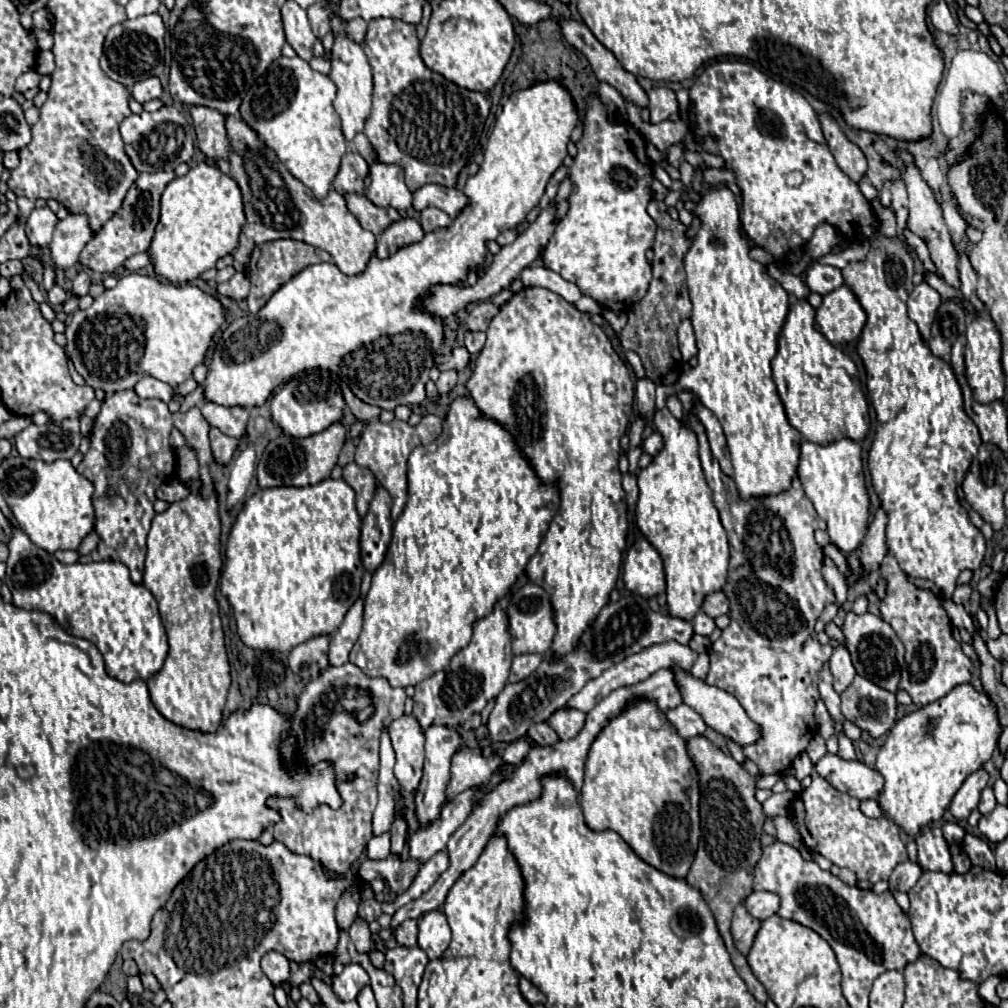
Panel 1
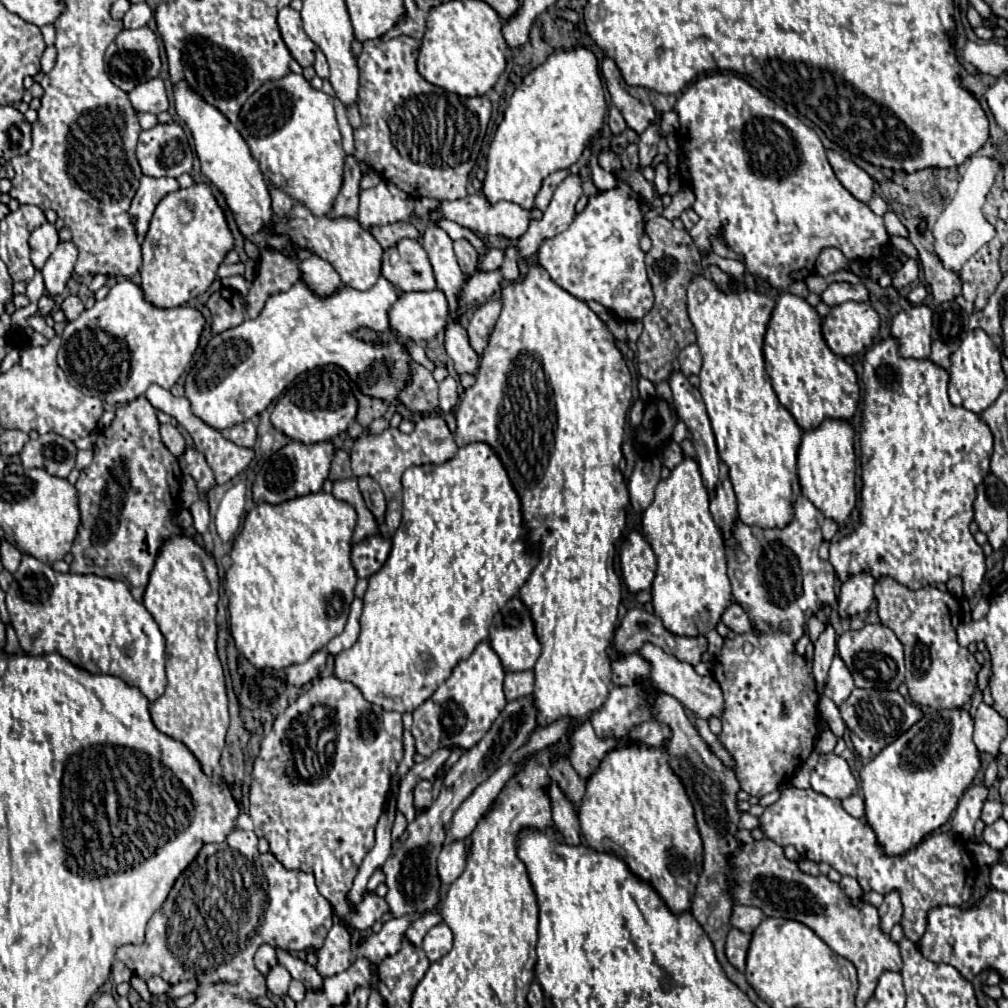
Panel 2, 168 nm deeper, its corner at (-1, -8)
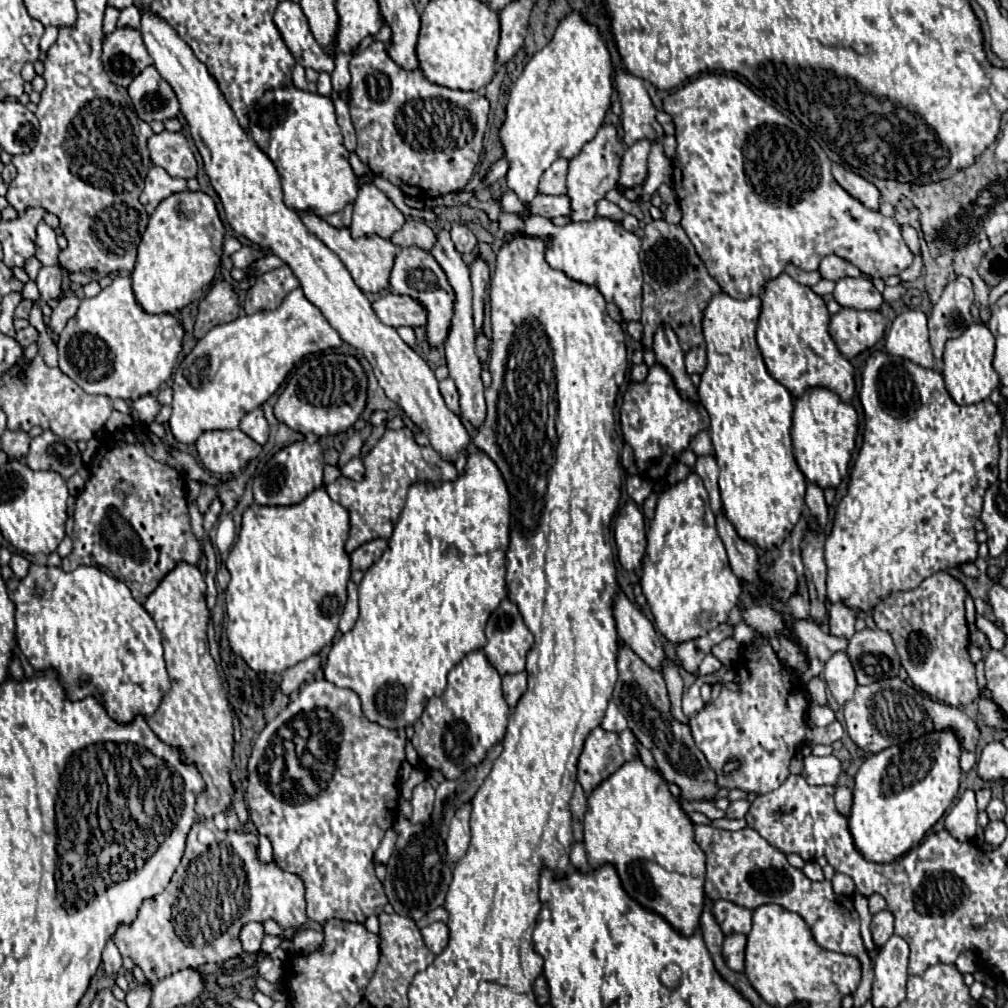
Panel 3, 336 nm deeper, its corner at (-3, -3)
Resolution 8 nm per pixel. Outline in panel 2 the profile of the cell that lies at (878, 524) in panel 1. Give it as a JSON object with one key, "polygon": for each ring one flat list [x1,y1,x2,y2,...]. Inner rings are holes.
{"polygon":[[869,573,853,575,847,583,841,585,837,597,837,613,841,619,849,619,869,609,873,601,873,577]]}

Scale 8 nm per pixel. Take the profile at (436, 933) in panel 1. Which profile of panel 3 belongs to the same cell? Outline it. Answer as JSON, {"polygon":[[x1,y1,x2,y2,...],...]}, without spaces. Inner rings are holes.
{"polygon":[[433,922,429,926,425,926,421,930,423,934,423,940,425,940,425,946,433,952,433,954,441,954,443,948,447,946,449,942,449,928,445,922]]}

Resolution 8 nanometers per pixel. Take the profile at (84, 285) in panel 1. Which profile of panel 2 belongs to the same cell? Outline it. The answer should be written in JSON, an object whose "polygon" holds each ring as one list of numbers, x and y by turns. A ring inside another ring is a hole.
{"polygon":[[69,295,69,297,61,303,61,311,65,313,67,321,77,319,77,317,81,315,81,311,83,311,83,309,85,309,85,307,83,307,83,303,81,303,81,299,79,299,77,295]]}

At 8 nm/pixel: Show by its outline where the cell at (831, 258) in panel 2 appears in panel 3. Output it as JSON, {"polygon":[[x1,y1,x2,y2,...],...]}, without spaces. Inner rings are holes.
{"polygon":[[829,254,821,260,819,272,825,280,833,280,833,282,837,282,839,278,845,278,845,276,861,276,861,270,857,266,853,266,851,262,843,260,835,254]]}

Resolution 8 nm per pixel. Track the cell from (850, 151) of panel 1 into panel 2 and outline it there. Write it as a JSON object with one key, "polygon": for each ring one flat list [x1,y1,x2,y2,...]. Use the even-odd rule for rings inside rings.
{"polygon":[[827,151,827,159,835,171,835,177,841,181,841,185,859,201,869,203,869,199,873,197,873,179,859,169,853,161,843,159,839,153,835,151]]}

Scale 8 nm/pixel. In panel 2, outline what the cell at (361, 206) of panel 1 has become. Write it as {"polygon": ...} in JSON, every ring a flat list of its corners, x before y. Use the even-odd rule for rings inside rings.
{"polygon":[[407,221,401,223,393,223,393,225,385,225,385,227,373,227,371,235,379,241,379,245,383,249,391,249,395,247,401,239,415,239,421,241,421,233]]}

